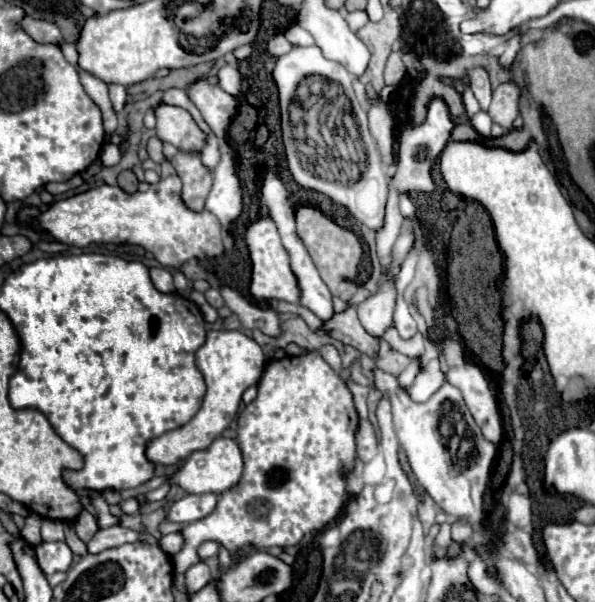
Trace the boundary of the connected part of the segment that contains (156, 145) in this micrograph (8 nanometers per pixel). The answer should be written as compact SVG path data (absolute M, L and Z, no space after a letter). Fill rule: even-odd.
M152 137L150 141L148 141L148 155L150 155L150 159L154 161L154 163L164 163L166 159L164 159L164 153L162 153L162 141L158 139L158 137Z

